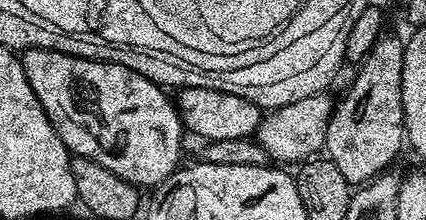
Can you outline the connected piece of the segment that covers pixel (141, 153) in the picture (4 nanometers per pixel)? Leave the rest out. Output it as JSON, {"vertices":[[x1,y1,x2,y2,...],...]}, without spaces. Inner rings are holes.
{"vertices":[[30,47,20,55,20,64,26,73,26,81,30,81,30,89,34,89,34,97,38,97,50,125,54,125,58,137,66,144,73,156,81,155,90,161,98,161,98,165,106,165,106,169,110,169,110,173,118,173,118,177,122,177,122,181,132,183,138,189,145,189,144,187,148,187,147,189,156,188,159,183,166,181,166,177,173,175,182,163,180,150,184,147,186,132,184,123,180,120,177,104,173,100,172,103,168,100,167,93,154,80,147,79,142,72,135,71,134,68,127,67,124,63,103,63,100,59,84,58,83,54,71,55,54,49,46,49,45,47]]}

